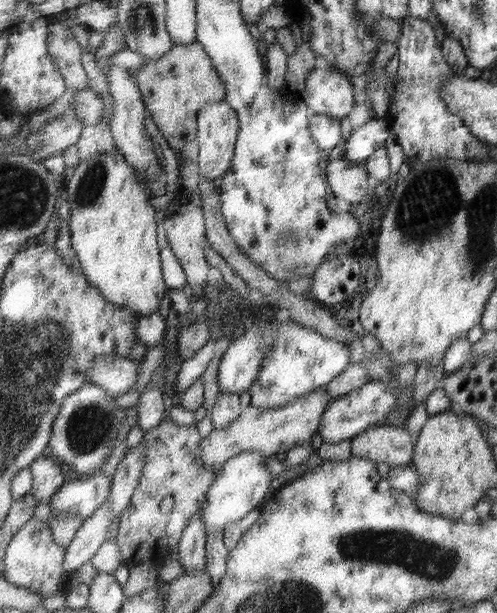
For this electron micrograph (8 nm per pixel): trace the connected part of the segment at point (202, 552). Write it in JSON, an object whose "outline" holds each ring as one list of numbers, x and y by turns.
{"outline":[[199,509,189,520,189,525,185,527,183,537,179,541,179,562,183,572,189,573,189,571,195,571,195,569,207,568,206,535,203,509]]}

